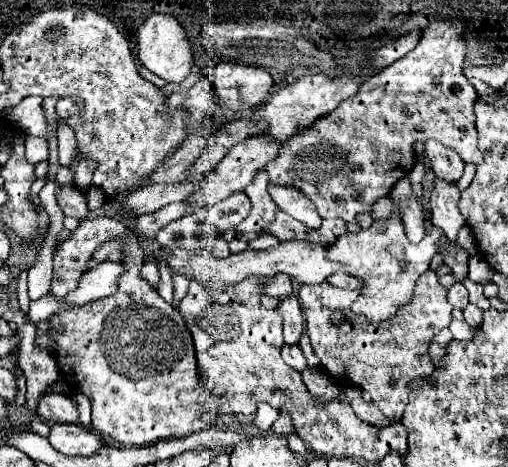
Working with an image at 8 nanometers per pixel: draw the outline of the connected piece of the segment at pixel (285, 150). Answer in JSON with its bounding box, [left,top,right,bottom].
[264,17,482,223]

